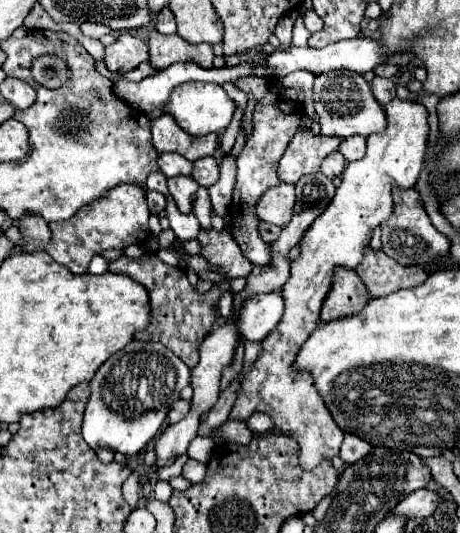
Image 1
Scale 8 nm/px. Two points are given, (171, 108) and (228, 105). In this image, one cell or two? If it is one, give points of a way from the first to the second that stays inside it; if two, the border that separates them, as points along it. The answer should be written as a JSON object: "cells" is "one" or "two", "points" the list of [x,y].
{"cells":"one","points":[[193,102]]}

